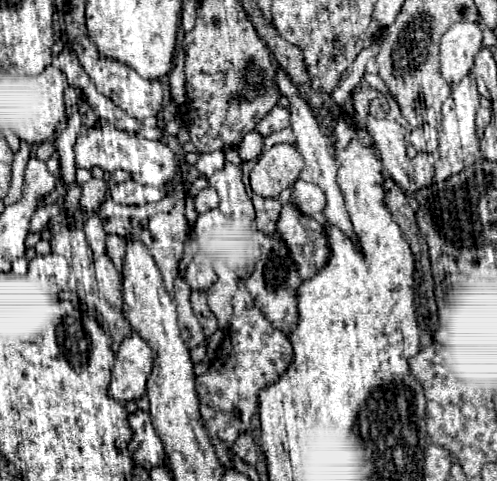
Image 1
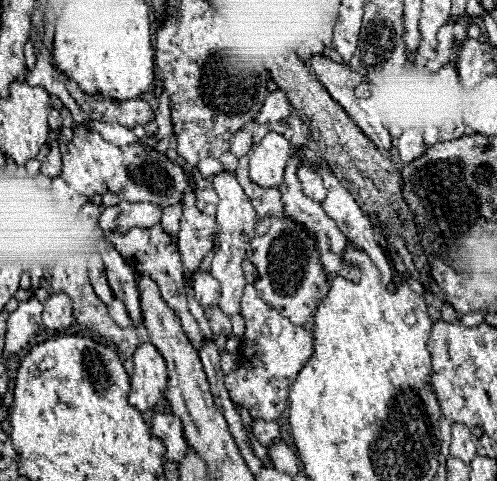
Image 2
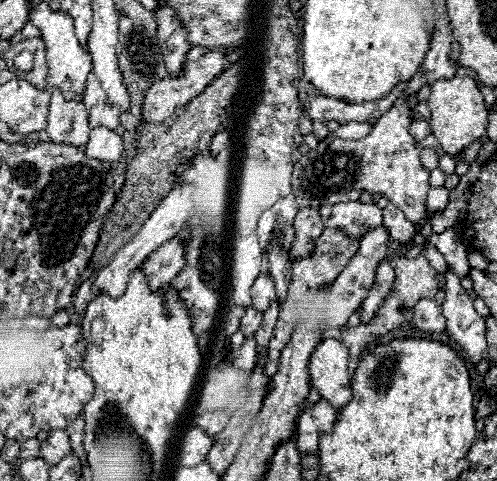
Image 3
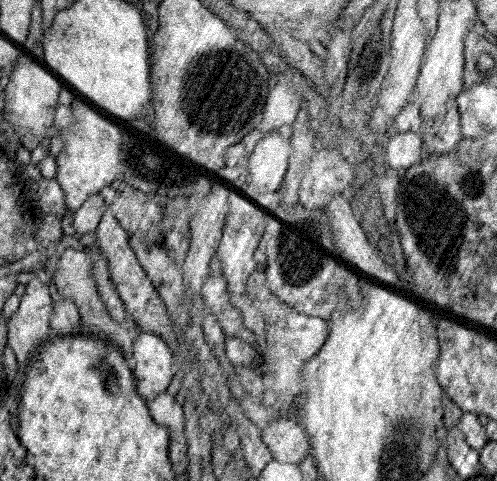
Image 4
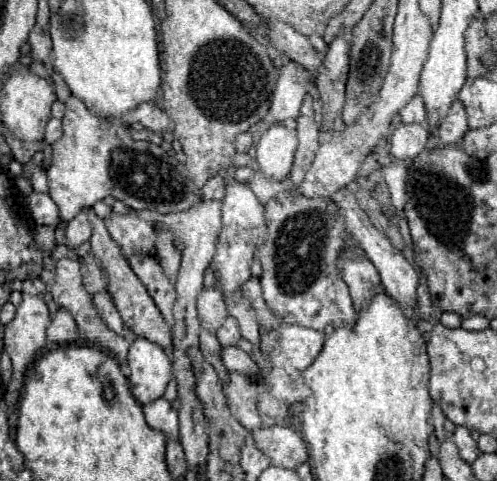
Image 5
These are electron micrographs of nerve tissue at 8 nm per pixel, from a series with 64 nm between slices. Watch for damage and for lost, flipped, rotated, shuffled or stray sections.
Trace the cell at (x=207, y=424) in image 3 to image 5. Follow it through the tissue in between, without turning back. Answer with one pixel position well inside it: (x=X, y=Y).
(x=242, y=390)

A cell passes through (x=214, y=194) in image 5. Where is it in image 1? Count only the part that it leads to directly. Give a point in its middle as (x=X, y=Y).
(x=207, y=200)

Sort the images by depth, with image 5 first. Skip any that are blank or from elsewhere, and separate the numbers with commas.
5, 4, 3, 2, 1

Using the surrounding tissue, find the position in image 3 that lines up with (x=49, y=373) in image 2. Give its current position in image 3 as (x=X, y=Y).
(x=438, y=372)

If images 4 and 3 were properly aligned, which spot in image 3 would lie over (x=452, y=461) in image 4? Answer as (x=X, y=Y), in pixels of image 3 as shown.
(x=76, y=476)

